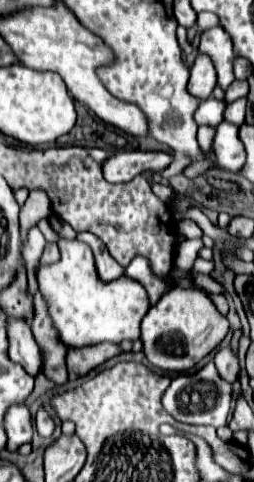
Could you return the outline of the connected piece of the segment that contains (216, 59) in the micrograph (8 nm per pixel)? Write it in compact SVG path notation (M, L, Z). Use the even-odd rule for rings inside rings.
M213 27L201 35L199 51L211 57L217 71L217 85L225 91L235 81L233 77L235 53L233 53L231 37L221 27Z

